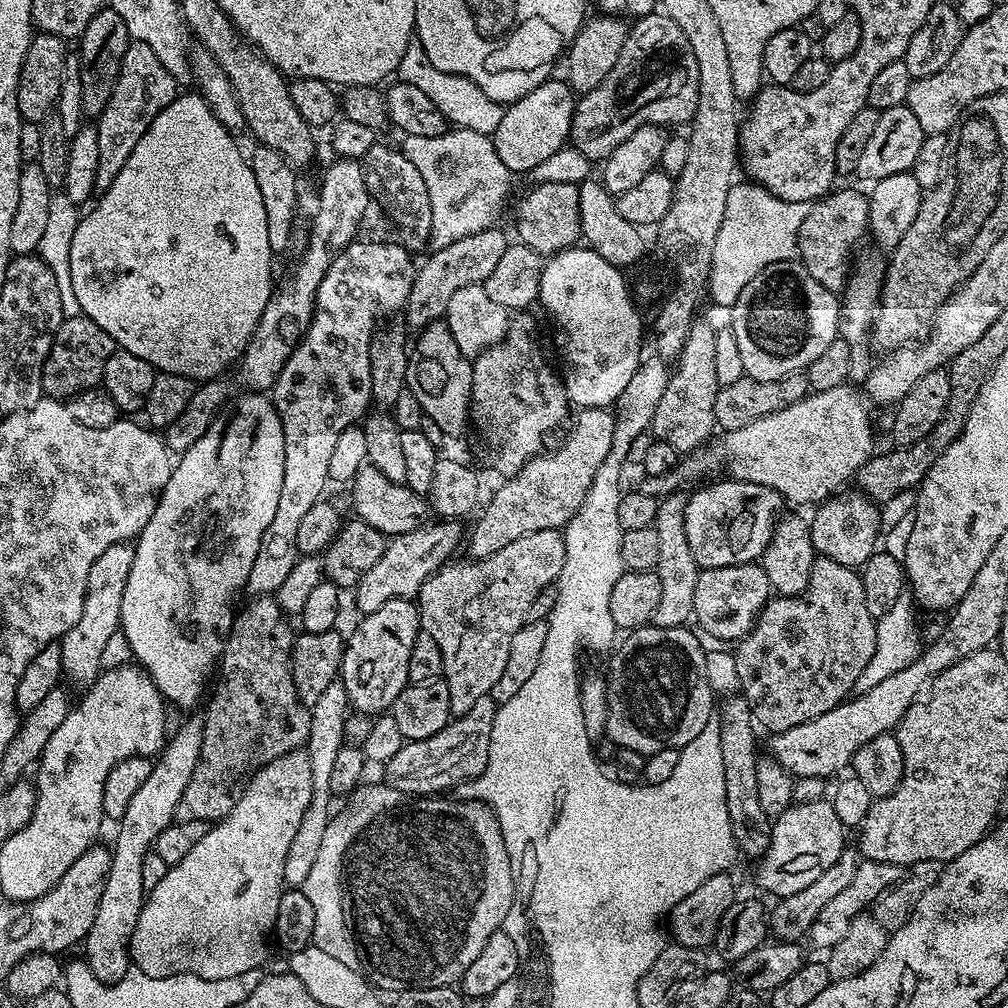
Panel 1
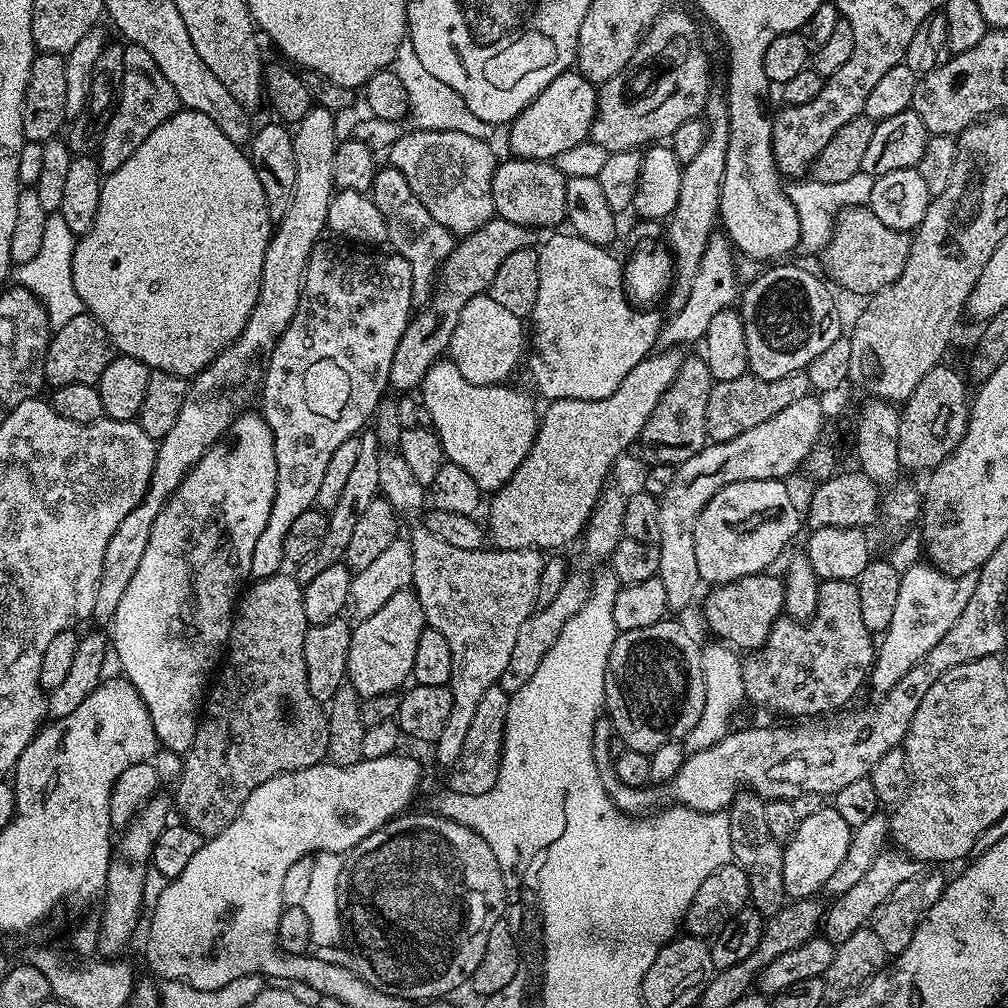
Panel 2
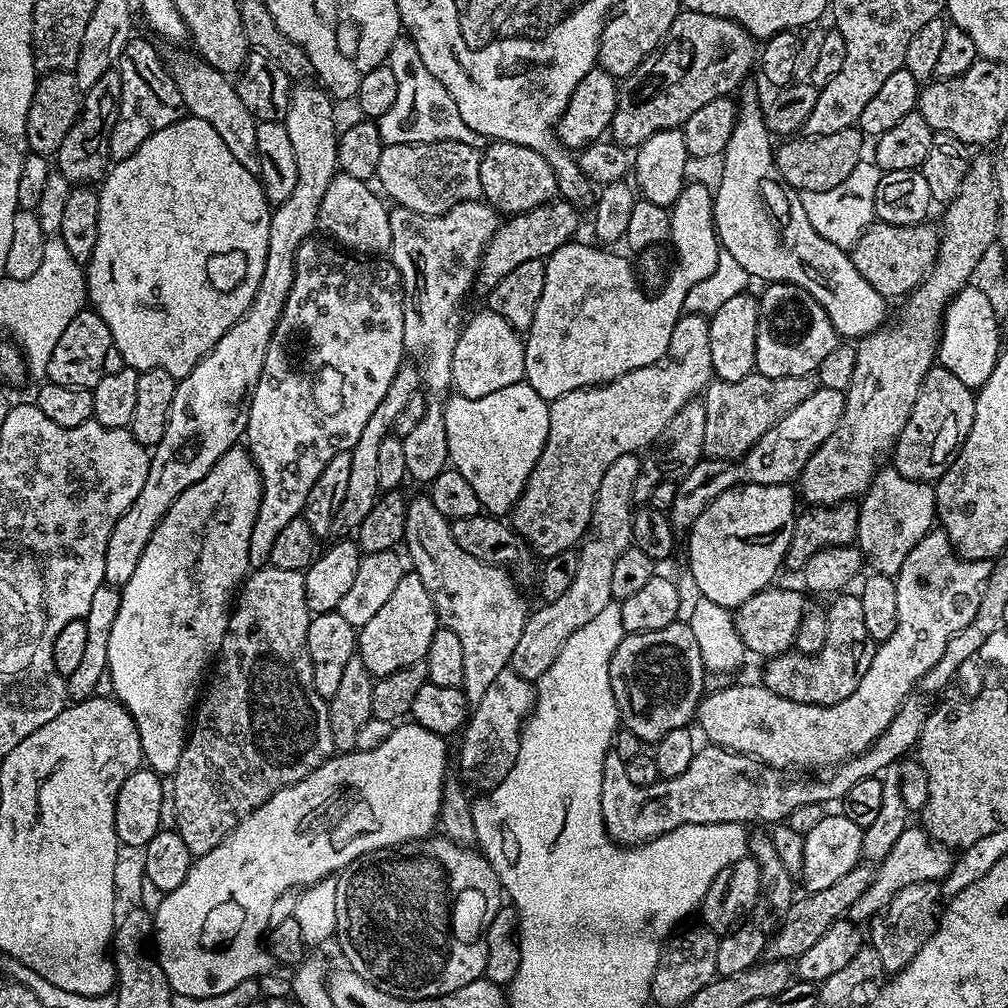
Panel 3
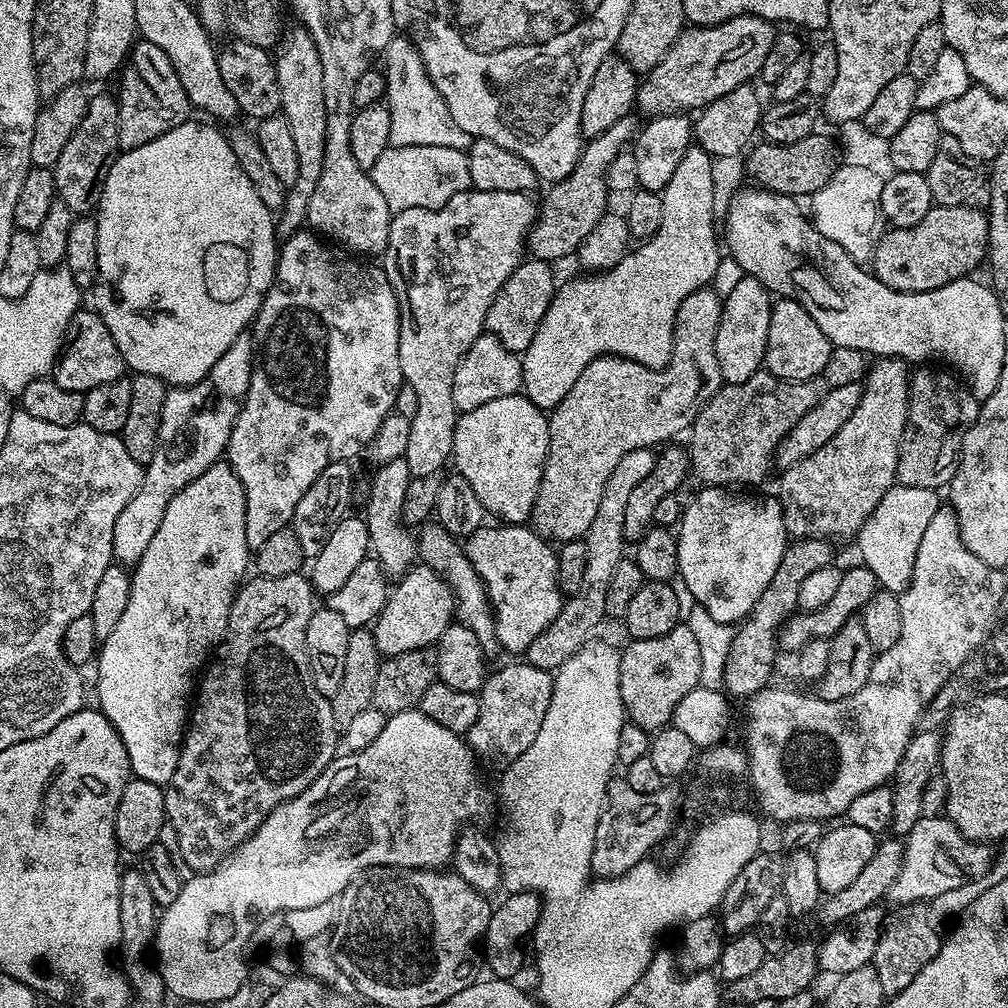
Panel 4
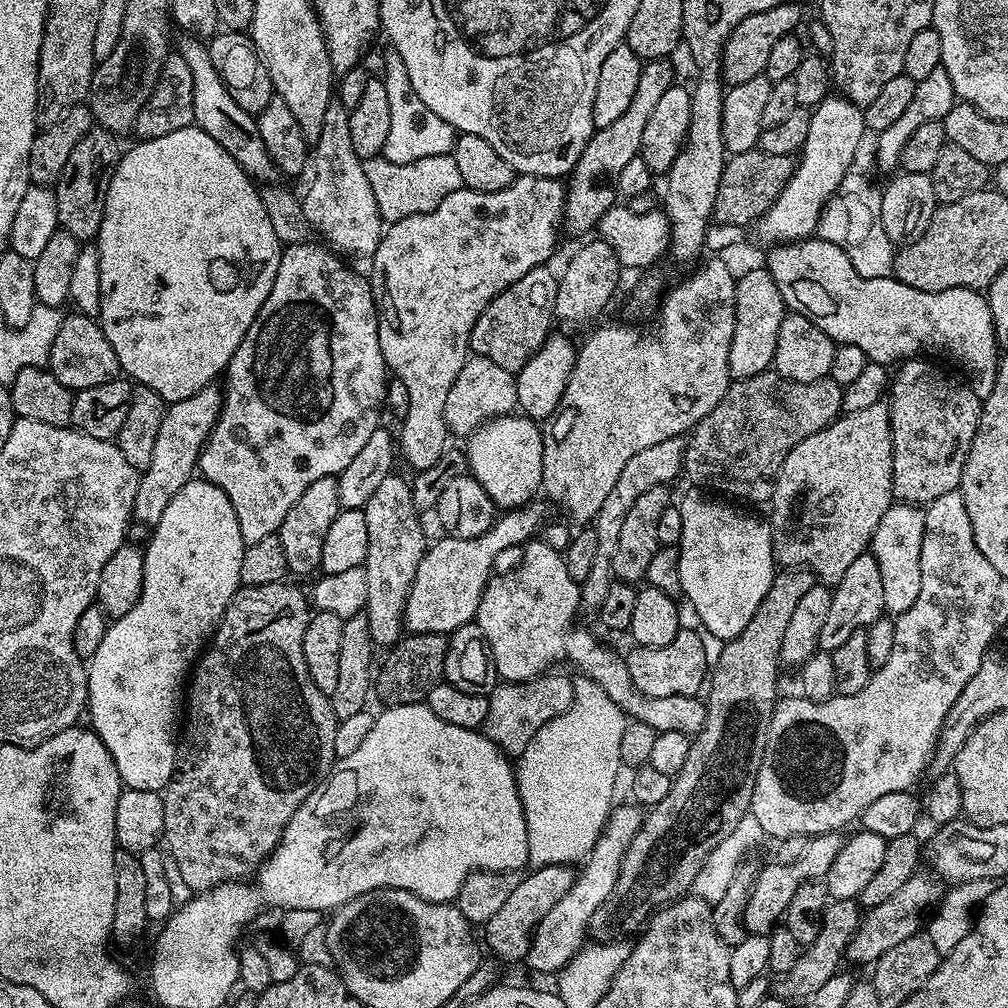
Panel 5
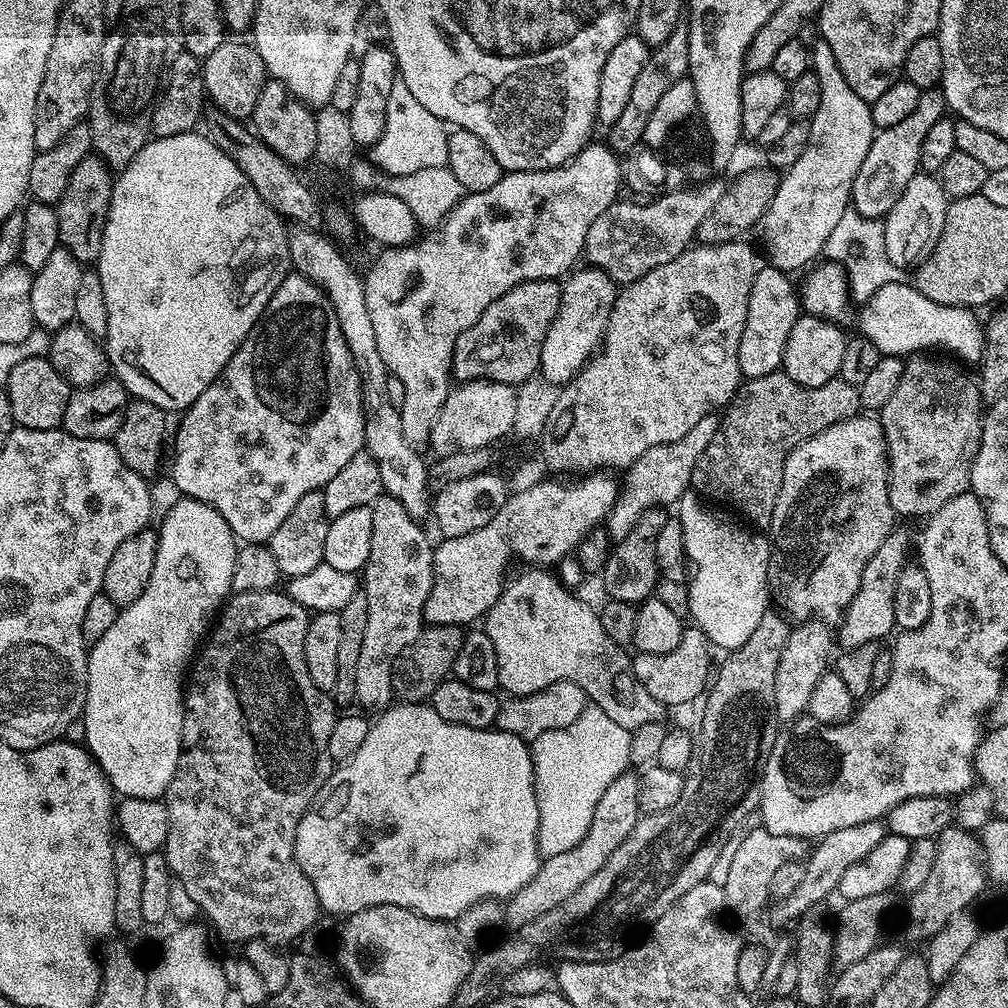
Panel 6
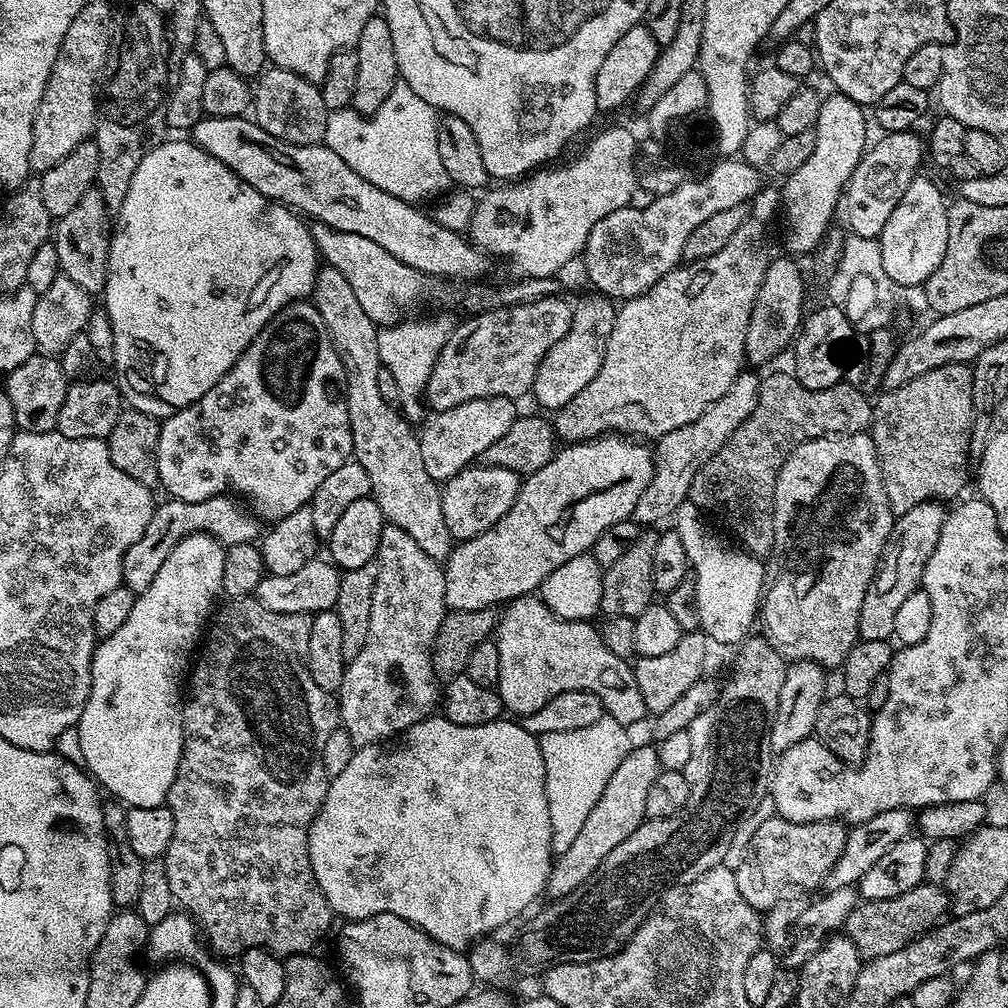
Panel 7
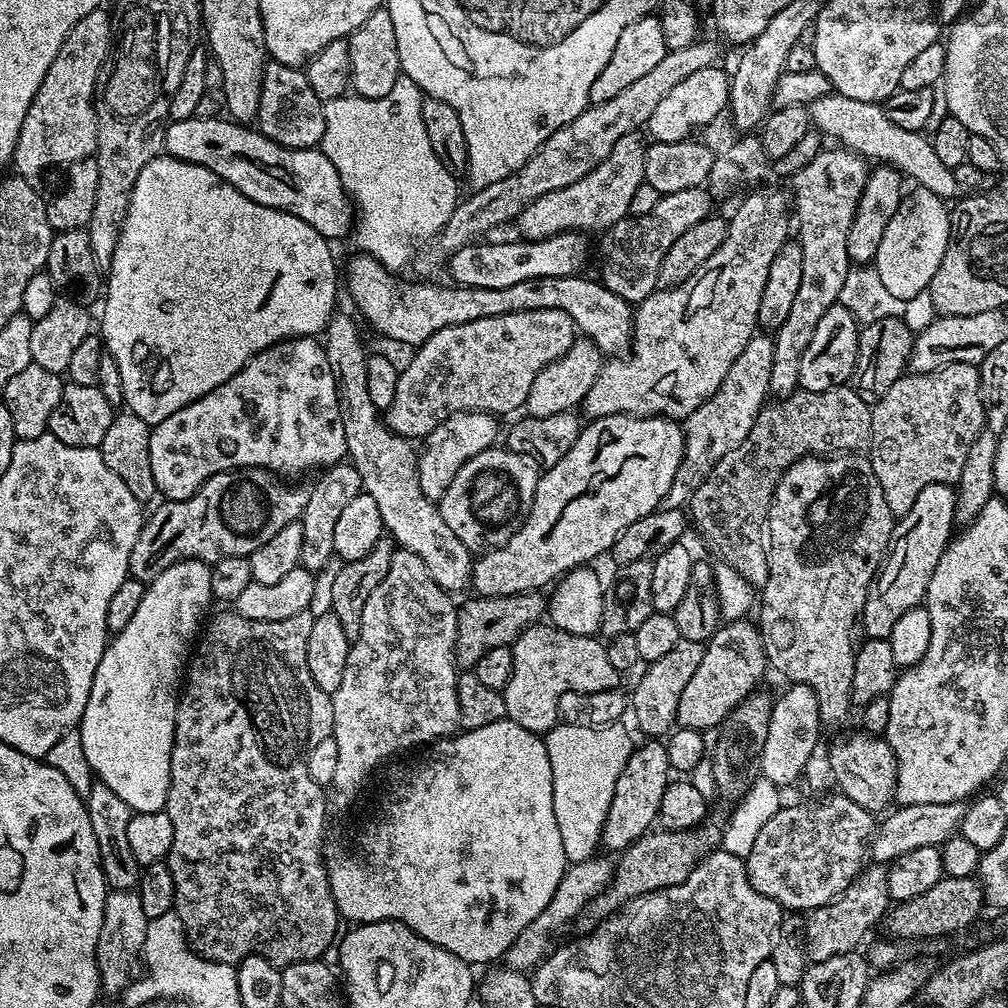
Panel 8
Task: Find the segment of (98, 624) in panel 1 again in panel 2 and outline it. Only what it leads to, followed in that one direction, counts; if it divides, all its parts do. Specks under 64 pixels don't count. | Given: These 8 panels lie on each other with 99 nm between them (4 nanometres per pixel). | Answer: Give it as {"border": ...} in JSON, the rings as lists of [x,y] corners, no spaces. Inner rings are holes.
{"border":[[[314,106],[295,125],[292,132],[296,175],[294,190],[290,206],[286,206],[286,214],[275,221],[274,231],[268,240],[254,310],[249,314],[240,337],[218,358],[214,358],[209,368],[201,370],[191,381],[188,398],[182,410],[178,410],[178,422],[174,422],[174,426],[170,426],[170,434],[159,441],[154,470],[150,474],[150,486],[142,502],[138,502],[138,506],[134,506],[134,510],[130,510],[130,514],[118,522],[118,530],[114,530],[110,542],[106,542],[106,554],[102,554],[102,566],[96,581],[94,610],[91,614],[93,621],[111,621],[118,602],[122,602],[122,594],[126,594],[126,586],[130,586],[130,578],[134,578],[134,570],[138,570],[138,562],[142,562],[146,542],[150,542],[154,518],[164,509],[164,503],[176,492],[184,476],[199,462],[205,450],[233,427],[236,396],[228,391],[228,384],[238,383],[240,375],[251,370],[251,360],[259,348],[268,350],[273,347],[286,330],[290,318],[294,318],[294,310],[298,310],[308,255],[325,235],[328,207],[337,191],[334,182],[334,150],[338,143],[336,120],[337,117],[329,108]]]}

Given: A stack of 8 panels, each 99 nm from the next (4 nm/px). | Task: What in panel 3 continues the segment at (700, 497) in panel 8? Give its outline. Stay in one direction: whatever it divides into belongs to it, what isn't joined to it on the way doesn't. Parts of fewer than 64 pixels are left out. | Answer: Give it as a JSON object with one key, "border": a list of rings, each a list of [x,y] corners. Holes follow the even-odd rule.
{"border":[[[760,372],[741,378],[739,382],[726,382],[713,379],[702,393],[702,403],[706,410],[706,434],[704,435],[704,456],[713,460],[739,461],[744,453],[750,451],[754,442],[770,430],[794,406],[806,402],[810,394],[820,387],[820,379],[811,372],[787,376],[786,378],[770,378]]]}

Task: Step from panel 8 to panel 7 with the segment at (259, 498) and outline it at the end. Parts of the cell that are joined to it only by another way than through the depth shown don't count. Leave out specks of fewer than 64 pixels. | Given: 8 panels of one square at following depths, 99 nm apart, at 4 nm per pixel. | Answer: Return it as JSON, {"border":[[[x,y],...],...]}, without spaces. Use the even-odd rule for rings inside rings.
{"border":[[[235,495],[215,496],[193,504],[171,498],[165,501],[161,508],[159,505],[153,511],[150,526],[146,526],[142,538],[138,538],[138,542],[134,542],[134,546],[130,546],[130,550],[126,550],[124,555],[122,584],[131,592],[139,594],[148,589],[150,582],[154,582],[154,574],[158,574],[158,566],[166,562],[170,550],[174,550],[174,546],[178,546],[178,542],[182,542],[182,538],[192,532],[205,532],[207,536],[213,536],[219,544],[225,546],[250,544],[261,535],[261,521]]]}

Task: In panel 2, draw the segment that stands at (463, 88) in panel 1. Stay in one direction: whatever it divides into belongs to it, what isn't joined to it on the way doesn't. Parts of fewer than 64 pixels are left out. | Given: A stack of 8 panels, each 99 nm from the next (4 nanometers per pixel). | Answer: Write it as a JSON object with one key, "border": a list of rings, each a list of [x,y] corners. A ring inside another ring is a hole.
{"border":[[[404,39],[402,46],[398,46],[398,54],[394,61],[394,71],[398,78],[402,78],[402,86],[408,95],[408,111],[410,113],[411,127],[422,132],[441,132],[442,130],[458,130],[462,134],[470,134],[470,138],[491,141],[492,135],[498,132],[497,125],[482,122],[466,106],[466,102],[455,92],[446,86],[434,74],[428,73],[422,66],[418,54],[414,51],[411,40]]]}

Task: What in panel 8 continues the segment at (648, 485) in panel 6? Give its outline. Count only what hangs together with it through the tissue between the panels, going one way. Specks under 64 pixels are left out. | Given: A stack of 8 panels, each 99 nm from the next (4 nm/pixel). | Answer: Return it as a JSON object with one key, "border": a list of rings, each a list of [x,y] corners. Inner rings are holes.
{"border":[[[757,334],[752,337],[750,342],[746,342],[746,350],[742,350],[742,354],[738,354],[734,366],[730,366],[720,389],[709,400],[702,402],[702,406],[698,406],[698,410],[694,410],[683,421],[684,457],[678,466],[678,474],[674,474],[674,482],[666,494],[663,507],[683,509],[691,501],[694,490],[698,490],[698,486],[702,486],[702,482],[706,482],[710,470],[714,470],[714,466],[720,461],[722,454],[734,450],[734,446],[738,446],[742,442],[742,438],[746,438],[746,434],[750,434],[750,426],[754,426],[757,414],[764,409],[764,405],[770,396],[768,390],[770,386],[770,366],[774,362],[772,341],[771,335]]]}

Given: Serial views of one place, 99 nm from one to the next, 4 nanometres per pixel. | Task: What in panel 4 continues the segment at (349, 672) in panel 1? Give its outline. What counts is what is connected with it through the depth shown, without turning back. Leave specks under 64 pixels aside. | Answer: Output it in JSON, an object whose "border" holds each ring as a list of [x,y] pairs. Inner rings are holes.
{"border":[[[420,562],[408,569],[391,585],[384,609],[376,617],[370,631],[381,657],[406,654],[408,650],[432,648],[442,630],[454,622],[455,598],[450,586],[434,569]]]}

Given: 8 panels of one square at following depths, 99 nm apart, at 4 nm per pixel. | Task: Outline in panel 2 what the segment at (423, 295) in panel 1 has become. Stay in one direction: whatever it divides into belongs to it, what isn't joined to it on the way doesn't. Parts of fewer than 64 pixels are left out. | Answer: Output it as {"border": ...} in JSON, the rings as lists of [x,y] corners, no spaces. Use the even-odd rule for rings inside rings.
{"border":[[[494,218],[469,236],[459,237],[452,253],[445,258],[444,265],[440,268],[432,299],[409,319],[402,339],[394,349],[394,362],[390,362],[388,379],[393,393],[415,393],[419,389],[430,366],[434,366],[447,353],[450,338],[454,338],[454,326],[458,326],[458,318],[461,317],[466,302],[475,296],[485,295],[490,282],[494,282],[498,266],[502,266],[504,259],[514,254],[514,250],[529,247],[533,243],[532,236],[533,233],[527,228]]]}

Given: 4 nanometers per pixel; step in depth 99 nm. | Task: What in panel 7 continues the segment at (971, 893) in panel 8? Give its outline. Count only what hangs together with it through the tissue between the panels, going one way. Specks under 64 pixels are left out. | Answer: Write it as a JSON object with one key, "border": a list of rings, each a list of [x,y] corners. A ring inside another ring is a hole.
{"border":[[[925,882],[914,886],[914,890],[906,890],[906,894],[898,894],[898,898],[857,903],[850,918],[846,918],[842,932],[850,938],[850,942],[854,942],[860,957],[869,961],[882,958],[885,954],[894,954],[894,950],[902,950],[902,946],[914,942],[941,923],[949,912],[950,897],[947,891],[939,884]]]}

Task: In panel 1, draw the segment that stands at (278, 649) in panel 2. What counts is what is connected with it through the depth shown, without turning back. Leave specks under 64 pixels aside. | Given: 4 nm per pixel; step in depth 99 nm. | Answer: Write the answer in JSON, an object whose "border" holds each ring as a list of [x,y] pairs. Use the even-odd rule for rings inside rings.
{"border":[[[258,596],[249,599],[244,609],[235,613],[228,641],[224,643],[224,655],[218,661],[220,681],[211,689],[207,697],[208,709],[202,712],[204,717],[204,733],[202,734],[202,750],[198,758],[198,766],[194,766],[194,774],[190,778],[190,786],[186,786],[186,794],[176,807],[176,820],[206,820],[219,822],[234,810],[238,798],[246,790],[246,786],[254,778],[258,770],[262,770],[274,758],[282,758],[282,754],[304,748],[308,743],[308,735],[312,729],[312,714],[309,705],[298,698],[294,678],[292,677],[292,642],[294,631],[288,623],[289,617],[280,609],[280,604],[272,596]]]}

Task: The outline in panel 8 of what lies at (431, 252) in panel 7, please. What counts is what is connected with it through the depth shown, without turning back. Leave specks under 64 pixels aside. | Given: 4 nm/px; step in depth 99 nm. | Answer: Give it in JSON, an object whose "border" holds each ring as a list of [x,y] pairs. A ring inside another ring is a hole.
{"border":[[[192,116],[188,120],[172,120],[165,127],[164,152],[175,160],[206,166],[206,170],[218,174],[218,178],[230,182],[234,190],[246,194],[246,198],[262,206],[289,212],[294,214],[294,218],[302,218],[302,222],[310,222],[310,226],[314,226],[314,230],[318,230],[318,234],[322,234],[329,242],[336,242],[339,236],[347,237],[354,227],[354,205],[348,191],[334,170],[334,162],[330,162],[330,158],[326,158],[319,147],[284,148],[278,142],[267,140],[255,127],[245,126],[231,118]],[[559,232],[548,240],[515,239],[504,240],[501,244],[477,242],[462,246],[450,257],[452,276],[456,279],[453,281],[465,288],[503,290],[506,286],[526,282],[526,278],[562,278],[585,271],[589,237],[583,232]]]}

